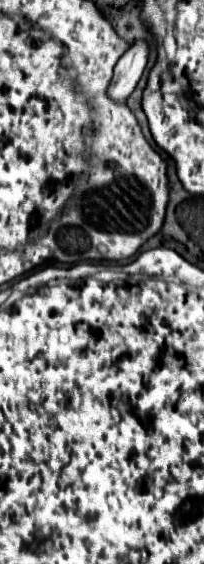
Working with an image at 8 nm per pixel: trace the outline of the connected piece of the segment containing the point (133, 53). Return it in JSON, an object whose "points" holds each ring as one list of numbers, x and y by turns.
{"points":[[135,40,131,48,119,58,115,74,109,86,109,96,113,100,127,100,135,90,149,60,149,44,145,40]]}

